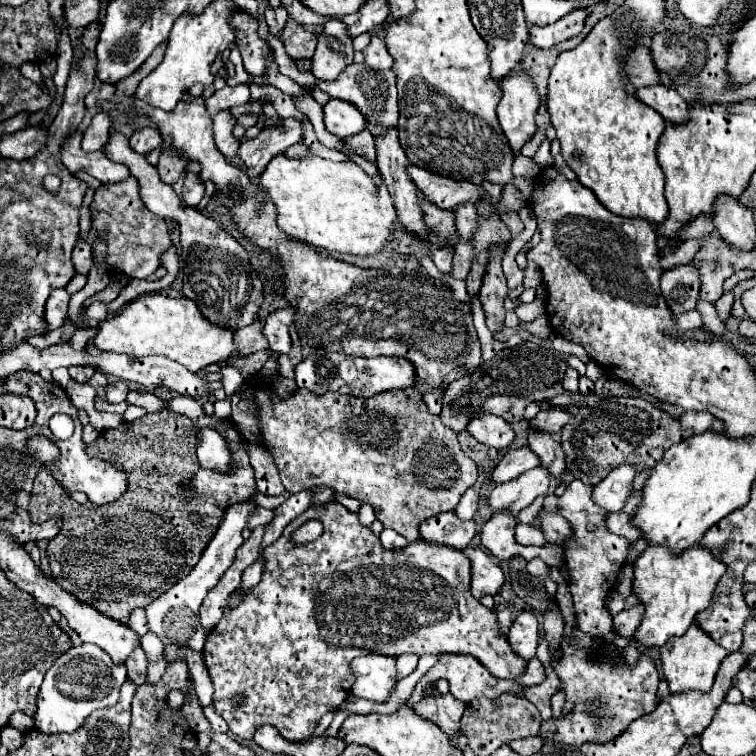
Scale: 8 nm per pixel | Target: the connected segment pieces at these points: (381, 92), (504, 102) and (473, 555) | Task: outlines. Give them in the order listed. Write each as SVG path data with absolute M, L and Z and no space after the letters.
M350 63L336 81L318 81L318 87L334 99L344 99L354 103L368 119L368 131L376 137L384 127L398 123L398 93L396 93L396 75L388 71L374 71L366 63Z
M516 67L512 73L508 73L508 77L504 77L502 99L498 103L498 121L514 153L518 153L520 147L534 135L534 115L540 101L542 95L522 67Z
M468 547L464 553L472 561L472 595L476 599L484 595L498 595L506 583L504 569L480 547Z

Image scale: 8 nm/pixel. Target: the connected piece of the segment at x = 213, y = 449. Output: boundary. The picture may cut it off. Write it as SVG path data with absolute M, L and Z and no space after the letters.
M198 427L194 429L196 439L198 439L198 461L200 465L208 467L208 469L218 469L218 471L226 471L230 465L230 451L226 441L220 437L220 433L216 429L210 427Z

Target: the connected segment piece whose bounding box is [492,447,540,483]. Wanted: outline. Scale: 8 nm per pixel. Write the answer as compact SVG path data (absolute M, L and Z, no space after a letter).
M520 447L520 449L510 449L502 461L496 465L492 479L496 483L504 483L510 481L518 475L522 475L528 469L534 469L540 465L540 457L536 457L536 453L532 453L528 447Z

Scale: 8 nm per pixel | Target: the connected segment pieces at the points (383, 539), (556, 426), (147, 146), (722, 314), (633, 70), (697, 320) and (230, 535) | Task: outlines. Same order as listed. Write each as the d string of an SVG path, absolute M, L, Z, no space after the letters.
M384 529L380 533L380 543L384 549L402 549L404 545L408 545L408 539L392 529Z
M550 407L550 409L538 411L538 415L530 421L530 425L532 425L532 429L558 433L570 419L572 419L572 413L568 409L564 409L564 407Z
M142 127L142 129L136 129L130 137L130 147L142 155L146 155L148 151L156 149L156 147L162 147L162 137L158 133L158 129L154 127Z
M731 291L725 292L715 303L715 308L718 313L718 316L724 324L726 324L731 317L733 303L734 295Z
M636 45L628 57L626 73L630 83L640 89L640 87L652 87L660 83L660 73L656 69L656 63L652 61L652 53L644 45Z
M696 309L674 315L674 320L678 323L680 331L693 330L702 326L702 317Z
M244 501L240 505L230 505L226 509L224 521L218 527L216 535L212 537L212 541L208 543L208 547L204 549L200 561L196 563L196 567L184 577L180 579L176 585L172 585L164 595L160 595L158 599L154 599L146 609L146 621L152 633L156 633L165 646L175 645L177 647L189 646L195 651L202 652L207 637L207 631L200 625L200 617L198 617L198 607L202 603L202 599L206 597L206 593L220 581L222 573L232 565L236 549L244 543L242 539L242 529L248 523L248 517L254 513L254 509L258 509L256 503L252 501Z

